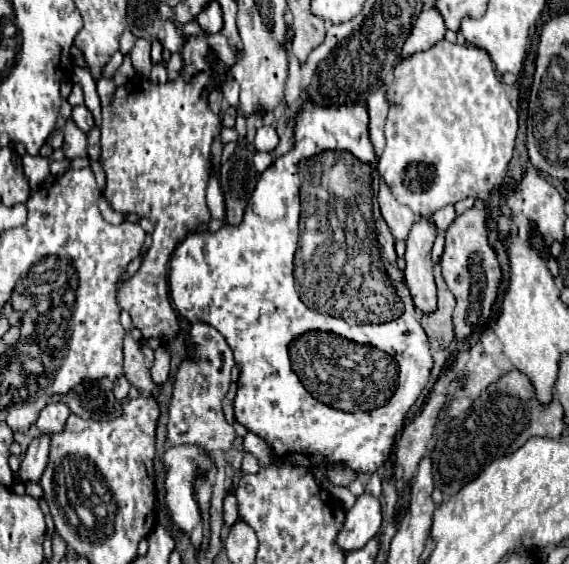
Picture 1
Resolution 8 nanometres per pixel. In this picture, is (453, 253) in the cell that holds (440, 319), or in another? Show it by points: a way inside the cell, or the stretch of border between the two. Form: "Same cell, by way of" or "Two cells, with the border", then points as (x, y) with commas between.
Two cells, with the border (439, 264), (444, 281), (456, 300), (456, 306), (452, 315), (455, 341)

